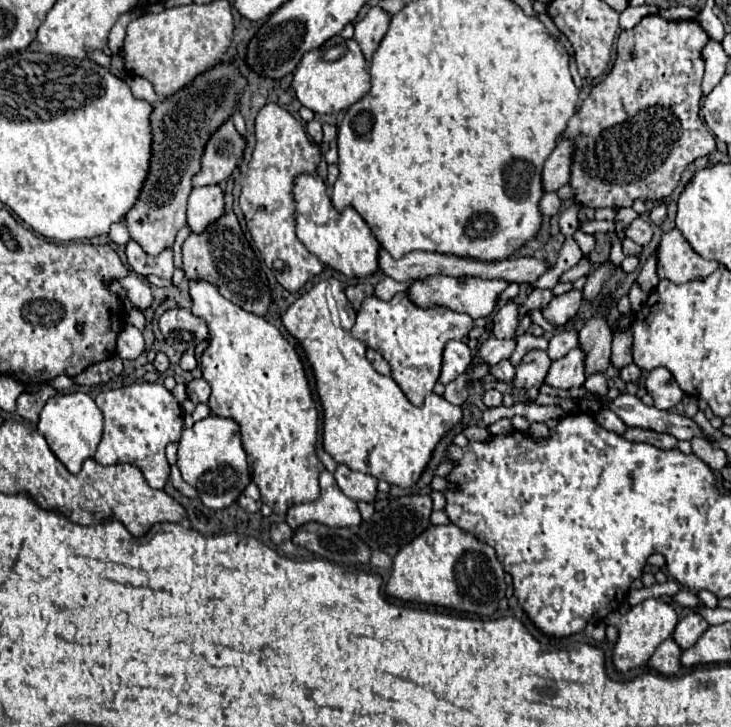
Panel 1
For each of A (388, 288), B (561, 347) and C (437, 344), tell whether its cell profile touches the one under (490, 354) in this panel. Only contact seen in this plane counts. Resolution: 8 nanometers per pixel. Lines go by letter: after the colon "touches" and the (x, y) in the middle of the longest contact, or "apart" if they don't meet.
A: apart
B: apart
C: apart

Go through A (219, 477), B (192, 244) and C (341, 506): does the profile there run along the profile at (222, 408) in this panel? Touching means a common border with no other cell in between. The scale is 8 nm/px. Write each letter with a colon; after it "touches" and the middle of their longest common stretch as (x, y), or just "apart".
A: touches (240, 441)
B: touches (226, 297)
C: touches (310, 500)

